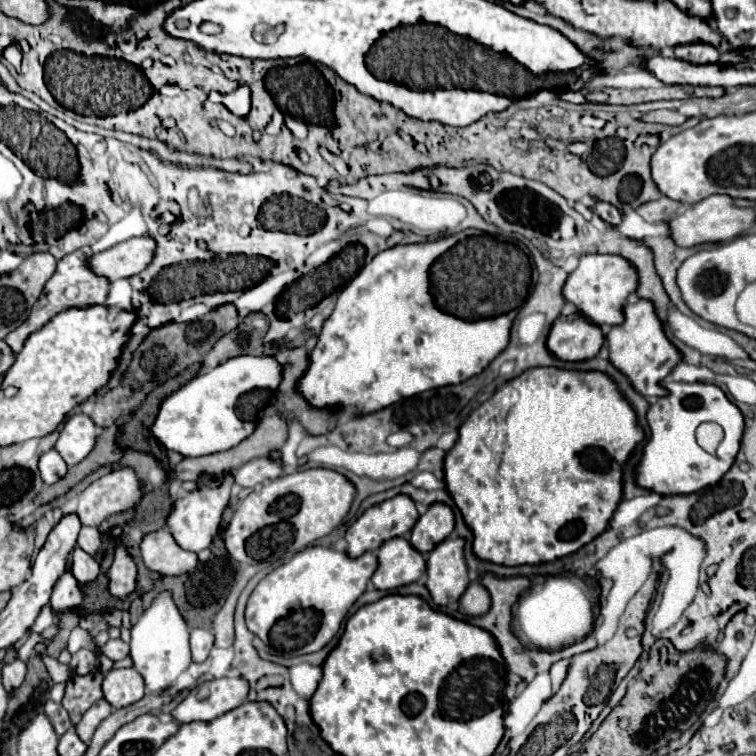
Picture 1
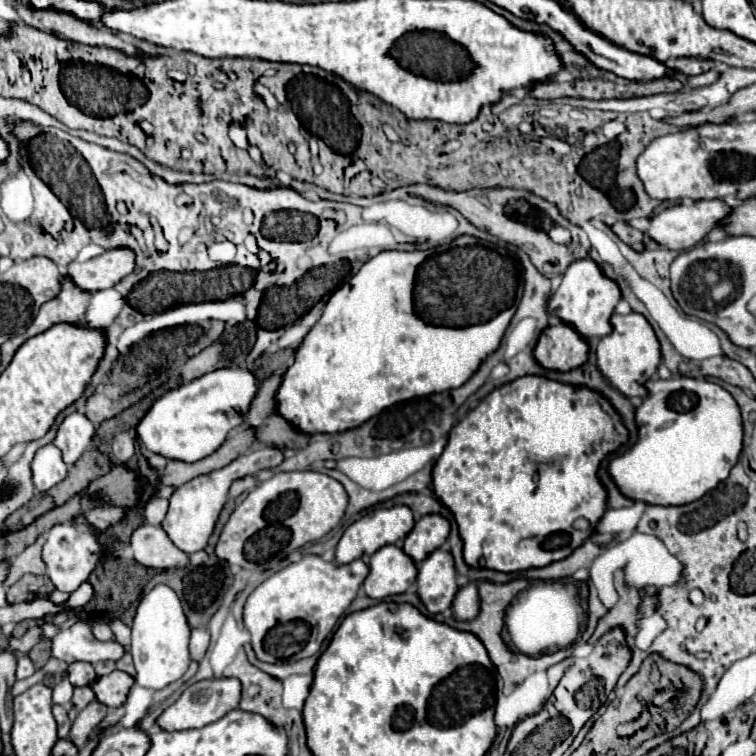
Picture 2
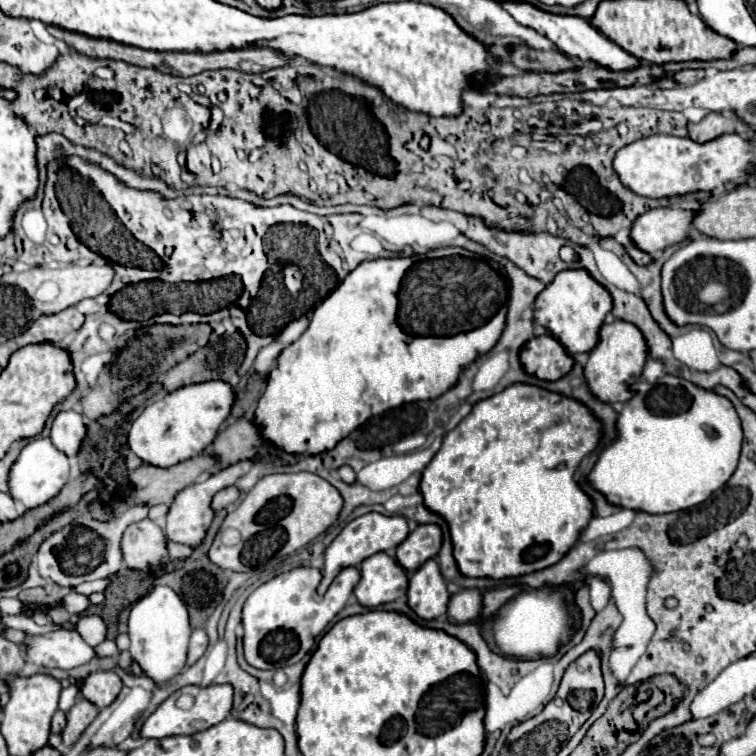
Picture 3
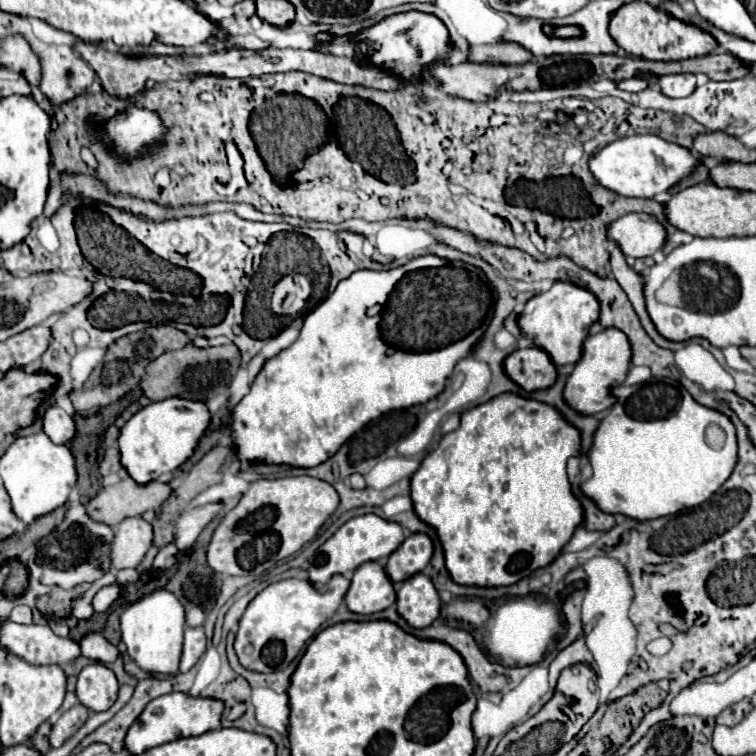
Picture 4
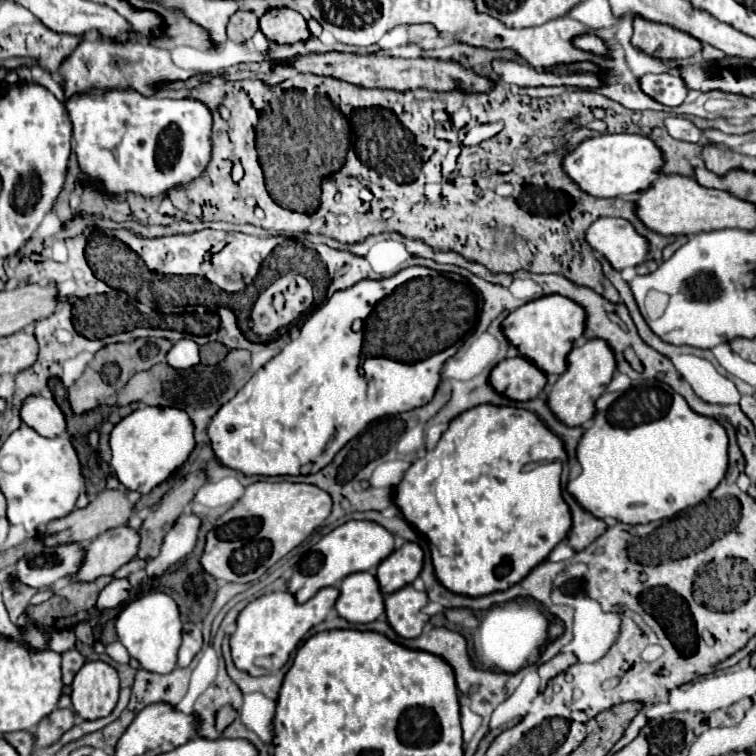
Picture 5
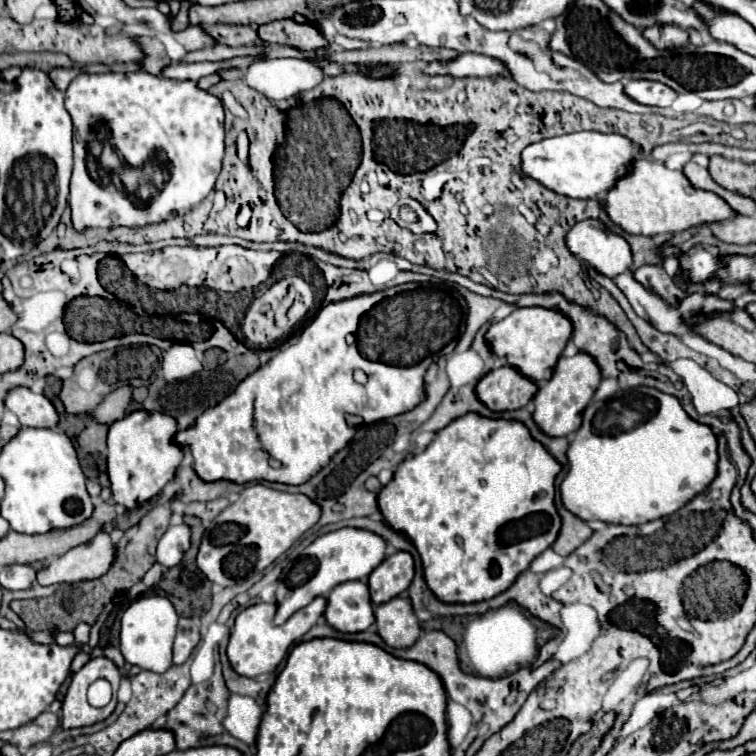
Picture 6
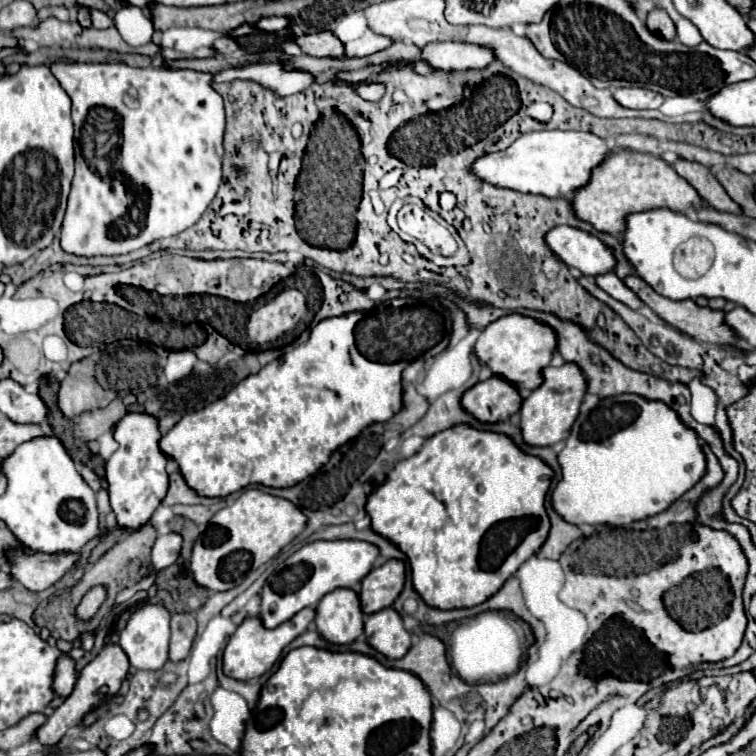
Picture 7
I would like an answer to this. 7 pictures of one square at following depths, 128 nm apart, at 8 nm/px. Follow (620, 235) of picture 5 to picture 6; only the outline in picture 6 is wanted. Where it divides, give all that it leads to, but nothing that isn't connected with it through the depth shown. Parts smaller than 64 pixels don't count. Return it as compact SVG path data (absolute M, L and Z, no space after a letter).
M582 220L566 236L568 250L580 260L594 266L604 276L618 276L632 266L630 244L606 230L600 220Z

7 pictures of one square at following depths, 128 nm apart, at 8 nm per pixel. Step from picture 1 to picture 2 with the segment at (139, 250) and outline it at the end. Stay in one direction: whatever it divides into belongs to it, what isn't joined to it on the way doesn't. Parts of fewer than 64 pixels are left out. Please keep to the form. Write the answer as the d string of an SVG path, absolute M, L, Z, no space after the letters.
M120 246L106 250L104 254L88 260L88 262L70 262L66 274L72 276L78 288L84 290L106 290L118 284L124 276L134 272L136 254L132 248Z

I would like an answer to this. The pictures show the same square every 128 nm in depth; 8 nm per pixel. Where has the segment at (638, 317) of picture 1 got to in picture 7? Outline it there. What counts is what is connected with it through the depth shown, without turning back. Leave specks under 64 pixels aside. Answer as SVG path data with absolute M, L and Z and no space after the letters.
M566 362L560 368L548 366L548 368L544 368L542 376L544 376L542 386L538 386L534 392L530 392L530 396L522 402L520 426L522 426L522 434L524 434L526 444L554 446L556 442L566 440L570 436L570 428L578 416L588 382L586 382L582 368L574 362Z

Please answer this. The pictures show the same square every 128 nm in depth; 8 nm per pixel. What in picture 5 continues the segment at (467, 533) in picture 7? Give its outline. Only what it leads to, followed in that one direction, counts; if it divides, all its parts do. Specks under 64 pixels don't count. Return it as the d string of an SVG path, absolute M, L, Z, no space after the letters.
M480 404L456 416L436 448L408 468L404 480L396 486L394 504L428 538L438 580L456 594L486 596L524 580L568 536L572 514L560 486L566 458L562 438L546 428L538 414L514 406Z

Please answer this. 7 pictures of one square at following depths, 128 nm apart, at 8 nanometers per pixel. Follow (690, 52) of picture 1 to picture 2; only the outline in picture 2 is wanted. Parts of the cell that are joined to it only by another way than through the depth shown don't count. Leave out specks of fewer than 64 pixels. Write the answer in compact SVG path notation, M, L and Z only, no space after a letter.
M676 58L676 60L670 60L668 66L682 72L684 76L698 76L702 72L708 72L714 66L714 60L708 60L708 58Z

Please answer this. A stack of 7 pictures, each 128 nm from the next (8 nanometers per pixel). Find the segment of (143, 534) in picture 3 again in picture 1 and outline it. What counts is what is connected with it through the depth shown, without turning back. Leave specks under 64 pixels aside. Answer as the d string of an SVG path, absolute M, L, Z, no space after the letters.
M160 528L156 532L146 534L140 544L140 550L144 564L162 576L188 574L198 564L198 556L194 552L182 550L168 532L168 528Z

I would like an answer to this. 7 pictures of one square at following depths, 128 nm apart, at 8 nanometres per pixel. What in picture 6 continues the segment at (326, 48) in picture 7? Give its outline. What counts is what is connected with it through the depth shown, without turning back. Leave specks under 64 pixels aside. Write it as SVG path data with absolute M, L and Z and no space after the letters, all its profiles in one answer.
M282 18L282 20L262 24L258 28L258 36L268 44L294 46L304 52L326 46L326 40L322 38L322 34L314 26L298 24L292 18Z

